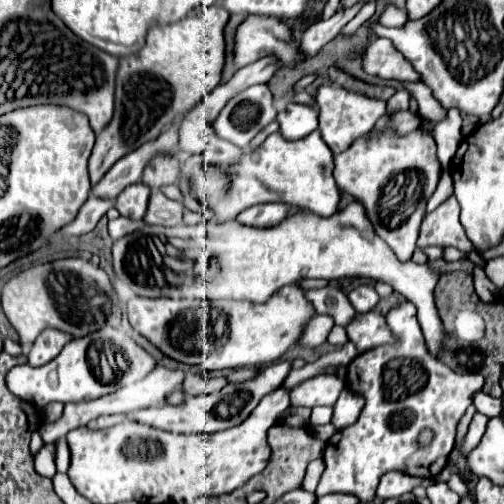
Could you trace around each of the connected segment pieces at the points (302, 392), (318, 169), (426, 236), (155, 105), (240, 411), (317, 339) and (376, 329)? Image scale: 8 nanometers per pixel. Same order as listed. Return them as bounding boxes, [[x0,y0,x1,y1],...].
[[291,374,343,406],[193,130,341,222],[417,198,473,252],[89,6,229,186],[129,362,291,434],[295,314,333,348],[347,312,393,352]]

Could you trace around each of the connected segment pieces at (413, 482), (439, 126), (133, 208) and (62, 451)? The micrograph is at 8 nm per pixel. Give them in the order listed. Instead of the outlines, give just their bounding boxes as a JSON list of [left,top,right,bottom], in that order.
[[377,472,429,500],[433,108,463,170],[115,184,151,222],[55,438,69,474]]

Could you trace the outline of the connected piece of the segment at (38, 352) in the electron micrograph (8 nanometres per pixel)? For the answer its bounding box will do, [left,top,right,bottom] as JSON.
[29,328,73,366]

